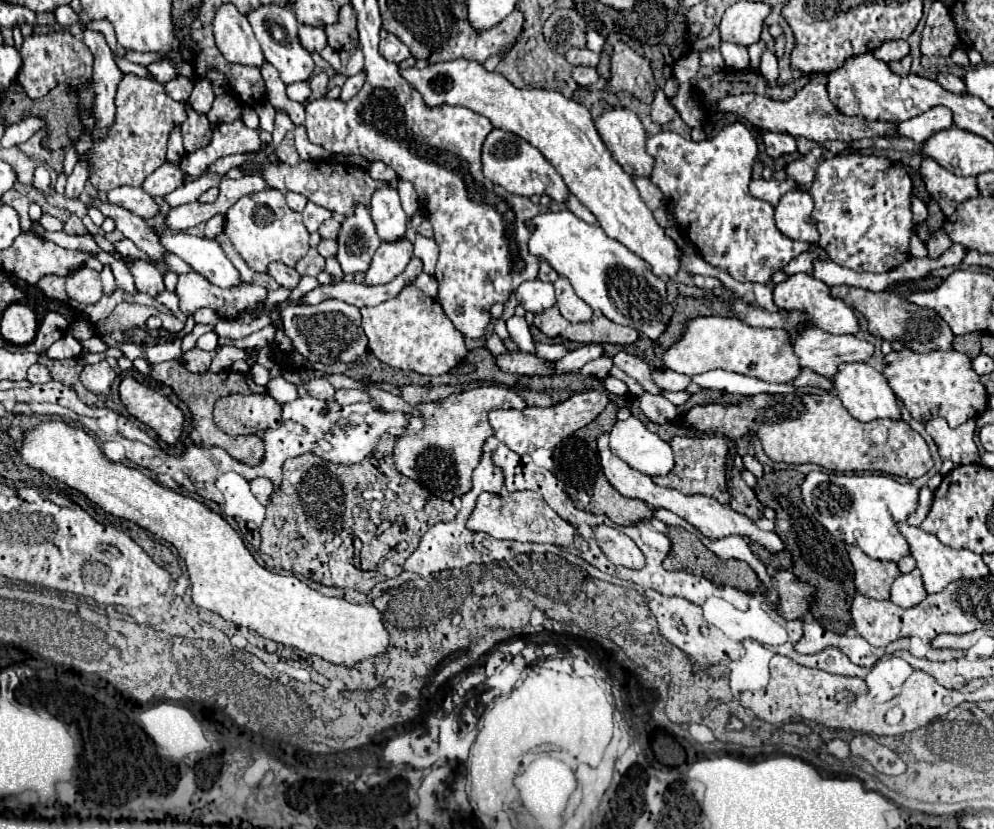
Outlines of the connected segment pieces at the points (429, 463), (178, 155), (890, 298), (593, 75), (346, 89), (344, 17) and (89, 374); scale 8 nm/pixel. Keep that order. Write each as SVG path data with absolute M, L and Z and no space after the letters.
M481 385L453 393L443 401L419 403L415 405L419 417L407 415L405 433L395 441L395 467L433 495L453 501L453 497L459 497L471 489L471 473L481 459L481 447L485 439L493 435L493 429L487 421L489 411L523 407L525 401L513 389L499 385Z
M179 125L173 127L171 135L169 135L169 145L167 145L167 161L179 163L183 159L185 151L183 151L183 141L181 141L181 131Z
M849 285L831 287L831 295L845 301L851 309L857 309L859 313L863 313L863 317L867 319L867 329L875 337L881 337L891 343L901 341L907 349L911 349L915 353L929 353L935 349L943 349L943 351L951 349L953 333L951 333L949 325L931 309L921 309L917 305L911 305L903 297L889 293L889 291L873 293L873 291L865 291L865 289L849 287Z
M579 65L579 67L573 67L571 75L573 75L575 83L577 83L577 85L581 85L581 87L593 85L593 83L599 79L599 75L597 75L597 71L595 71L595 69L591 69L591 67L581 67L581 65Z
M361 71L361 73L353 75L353 77L349 77L347 83L341 87L341 99L347 101L347 99L351 99L353 95L357 95L359 89L363 87L363 81L365 81L365 71Z
M343 5L339 9L339 21L335 25L327 25L325 33L327 33L327 43L335 49L335 51L351 51L353 47L359 45L357 39L357 25L355 25L355 11L351 9L351 5Z
M101 361L97 365L87 365L81 373L83 385L97 395L109 393L113 379L115 379L115 371L105 361Z

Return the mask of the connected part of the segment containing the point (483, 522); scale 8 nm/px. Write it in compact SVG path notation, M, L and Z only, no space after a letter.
M515 491L507 497L495 495L495 493L481 493L477 497L477 505L467 519L467 529L471 531L483 531L495 539L513 539L513 541L535 541L535 543L551 543L557 547L585 547L585 539L581 543L575 541L575 529L561 519L547 503L545 499L535 491Z

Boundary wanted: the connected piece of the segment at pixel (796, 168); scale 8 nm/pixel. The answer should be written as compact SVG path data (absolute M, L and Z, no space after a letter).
M815 147L809 153L795 159L793 163L789 163L785 171L787 171L789 179L793 179L795 183L809 185L813 181L813 177L815 177L815 167L827 157L831 157L831 153L825 147Z

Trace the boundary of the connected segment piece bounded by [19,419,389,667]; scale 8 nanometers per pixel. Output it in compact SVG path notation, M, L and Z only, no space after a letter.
M53 419L27 429L19 457L25 465L87 495L103 511L169 541L187 565L191 595L197 607L219 613L235 625L253 629L271 641L301 649L309 655L323 657L335 665L351 667L387 649L389 635L373 605L353 605L345 599L325 597L295 575L281 575L261 567L239 533L221 515L197 499L155 483L139 469L109 461L93 437L75 423Z

